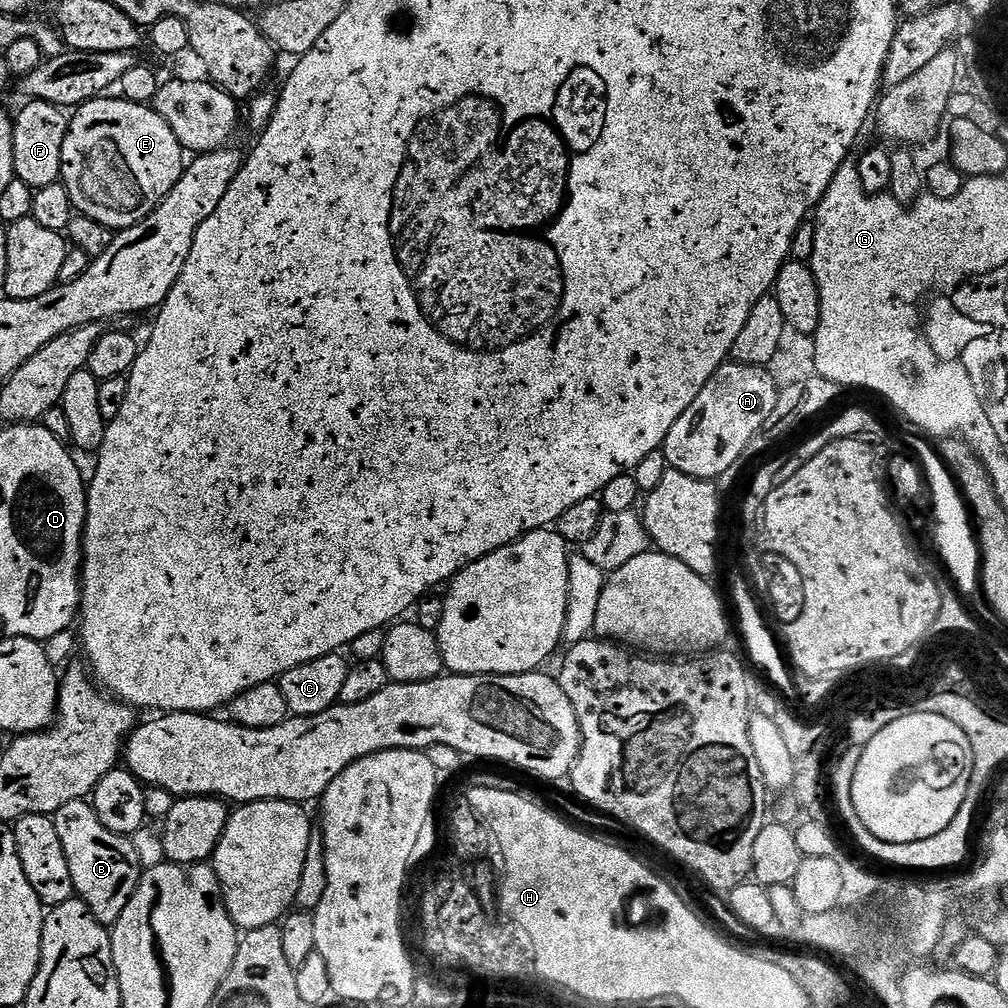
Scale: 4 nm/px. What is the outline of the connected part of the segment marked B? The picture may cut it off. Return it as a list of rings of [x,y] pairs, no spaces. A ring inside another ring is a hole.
[[[87,799],[66,802],[53,816],[52,821],[66,853],[70,866],[70,878],[74,878],[74,893],[90,906],[99,924],[111,926],[118,922],[122,910],[130,902],[142,875],[140,852],[127,836],[106,830]]]

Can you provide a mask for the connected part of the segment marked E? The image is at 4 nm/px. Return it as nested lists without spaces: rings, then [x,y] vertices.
[[[112,98],[81,104],[69,119],[66,142],[62,142],[60,180],[79,215],[123,230],[145,220],[174,190],[186,167],[186,153],[155,107],[108,99]]]

